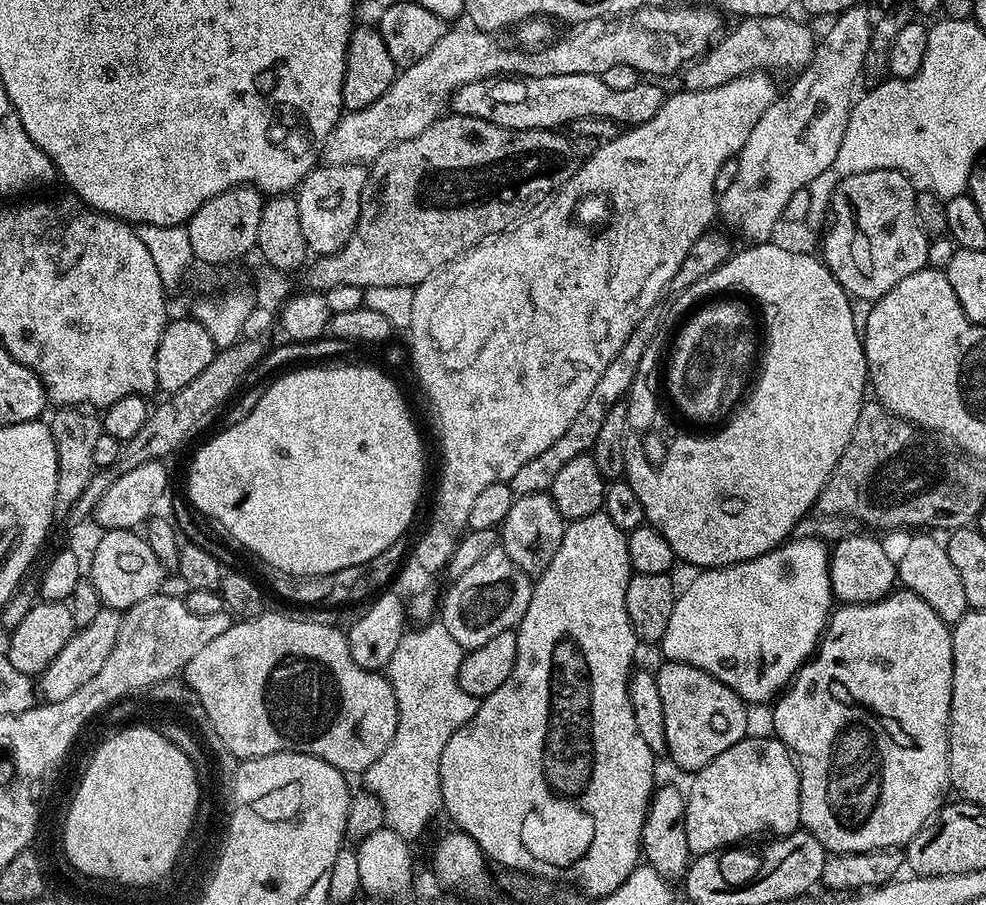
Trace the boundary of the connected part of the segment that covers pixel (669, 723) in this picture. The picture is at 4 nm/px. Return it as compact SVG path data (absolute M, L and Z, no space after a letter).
M669 660L661 663L661 668L655 669L656 681L658 682L658 694L662 698L662 718L664 719L664 729L666 730L666 746L668 747L666 756L670 758L682 771L687 774L695 774L704 768L718 754L730 750L745 736L749 735L748 711L749 705L730 686L718 682L706 670L698 670L689 664L683 664L677 660Z

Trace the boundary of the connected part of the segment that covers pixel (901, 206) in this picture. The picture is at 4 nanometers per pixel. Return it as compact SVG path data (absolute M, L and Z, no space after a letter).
M889 168L850 174L850 178L843 180L832 191L830 223L827 225L828 233L824 236L822 259L849 297L867 302L881 300L887 292L894 290L894 286L898 286L898 282L902 282L902 278L910 278L910 274L926 267L930 236L924 233L920 225L916 196L918 189L908 181L907 176Z

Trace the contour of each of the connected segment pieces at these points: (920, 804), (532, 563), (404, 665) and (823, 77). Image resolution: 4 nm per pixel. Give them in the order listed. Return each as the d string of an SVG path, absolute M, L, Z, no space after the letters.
M893 590L888 595L883 596L881 600L874 604L846 604L837 607L835 611L829 615L828 627L825 628L820 643L816 645L814 655L808 659L804 665L800 667L800 671L796 673L791 684L788 685L786 691L771 705L772 708L772 728L776 739L781 740L788 751L792 753L799 769L800 769L800 823L803 831L814 834L814 838L818 838L818 842L822 842L825 853L834 852L874 852L885 848L900 848L907 846L914 838L914 834L918 834L918 830L922 830L924 825L944 807L946 797L949 795L950 785L950 758L948 757L948 719L950 718L950 702L952 701L952 634L949 625L942 622L942 618L938 618L938 614L934 614L934 610L930 610L930 606L926 606L926 602L922 602L922 598L918 598L918 594L907 590Z
M548 492L518 496L513 499L510 514L506 514L503 524L498 529L498 544L510 558L510 562L518 566L518 570L535 578L543 574L550 562L554 562L558 546L562 546L565 527L565 518L558 506L554 506Z
M428 622L416 629L405 631L398 642L398 650L394 650L394 658L390 658L386 675L398 706L398 726L394 730L394 738L390 746L362 773L363 787L373 792L382 802L384 822L391 832L398 833L403 840L412 842L427 826L428 822L442 808L440 799L440 763L442 750L446 750L446 742L476 713L477 697L466 694L460 685L460 667L464 661L464 647L454 642L450 630L446 630L443 622Z
M863 6L848 8L845 12L840 13L831 21L832 24L825 34L824 40L817 43L816 52L812 56L812 61L804 68L803 72L795 77L796 80L788 89L783 89L782 94L777 95L776 100L770 106L770 110L766 110L766 114L762 114L762 118L758 118L758 126L754 126L754 130L750 130L750 138L746 138L746 146L742 146L740 155L737 159L738 174L734 177L734 182L730 184L730 188L725 192L719 193L718 196L718 216L722 221L725 220L734 231L740 236L745 236L748 242L768 242L773 239L772 231L776 228L776 223L781 223L784 211L786 210L786 202L790 202L790 198L798 190L807 188L809 184L814 182L814 178L818 178L818 174L822 174L822 170L826 170L826 166L830 166L830 162L834 162L834 157L838 155L838 146L842 146L842 134L846 134L846 122L852 113L852 105L854 103L854 95L852 91L856 88L856 79L861 79L864 71L864 63L868 60L868 51L870 50L870 38L872 37L873 17L868 17L868 12Z

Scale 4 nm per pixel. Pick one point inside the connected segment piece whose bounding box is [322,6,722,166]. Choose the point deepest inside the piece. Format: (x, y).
(657, 40)

